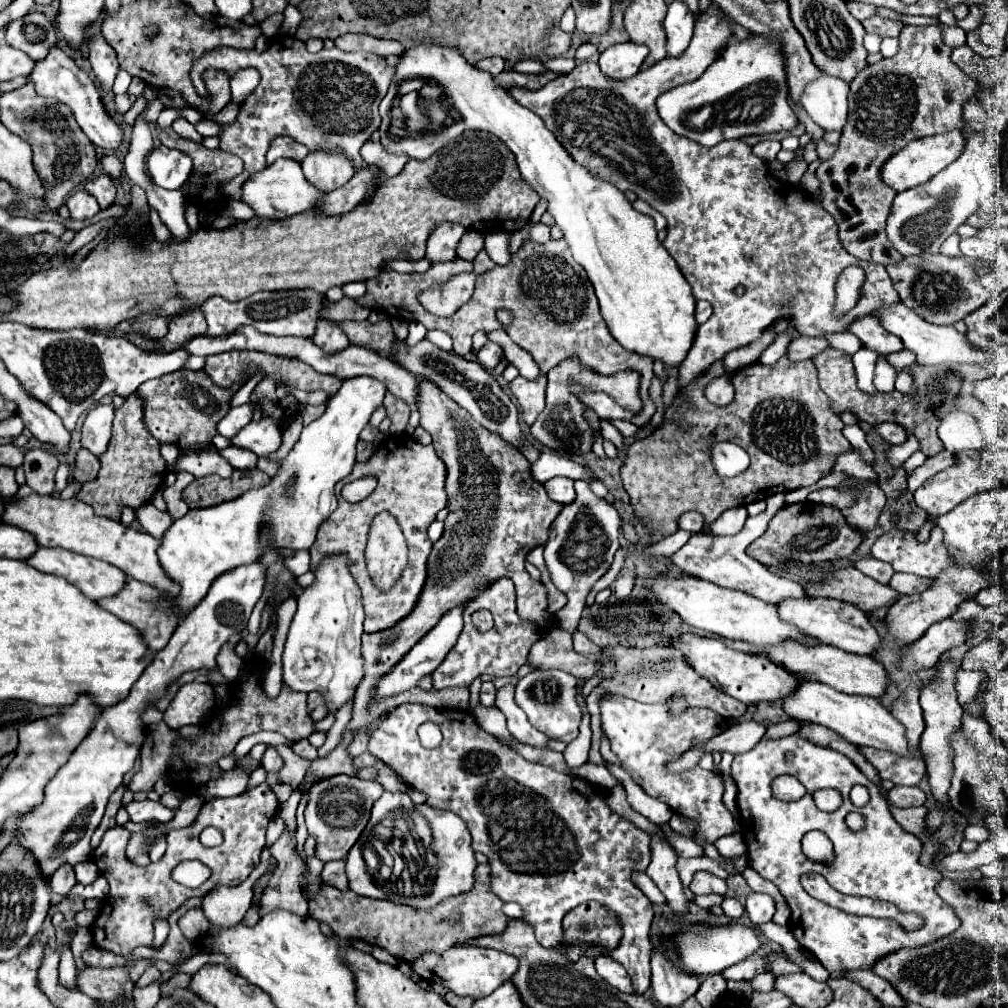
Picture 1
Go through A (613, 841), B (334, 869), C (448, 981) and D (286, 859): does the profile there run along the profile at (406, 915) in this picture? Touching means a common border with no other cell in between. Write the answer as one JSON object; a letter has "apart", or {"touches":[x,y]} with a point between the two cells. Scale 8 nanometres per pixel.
{"A":{"touches":[490,885]},"B":{"touches":[335,886]},"C":{"touches":[441,951]},"D":{"touches":[307,907]}}

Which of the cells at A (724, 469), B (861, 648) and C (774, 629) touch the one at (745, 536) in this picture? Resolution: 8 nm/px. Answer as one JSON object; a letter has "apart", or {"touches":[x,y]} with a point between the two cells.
{"A":"apart","B":{"touches":[792,599]},"C":{"touches":[731,588]}}

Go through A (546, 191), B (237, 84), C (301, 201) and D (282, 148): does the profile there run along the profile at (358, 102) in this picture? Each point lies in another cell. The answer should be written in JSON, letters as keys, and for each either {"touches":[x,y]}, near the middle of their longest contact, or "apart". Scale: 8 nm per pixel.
{"A":{"touches":[384,96]},"B":{"touches":[258,83]},"C":{"touches":[248,178]},"D":{"touches":[290,138]}}

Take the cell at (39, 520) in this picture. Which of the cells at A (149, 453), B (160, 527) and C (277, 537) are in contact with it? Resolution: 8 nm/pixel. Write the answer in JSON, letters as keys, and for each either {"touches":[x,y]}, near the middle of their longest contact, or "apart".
{"A":{"touches":[94,509]},"B":{"touches":[150,535]},"C":{"touches":[166,573]}}

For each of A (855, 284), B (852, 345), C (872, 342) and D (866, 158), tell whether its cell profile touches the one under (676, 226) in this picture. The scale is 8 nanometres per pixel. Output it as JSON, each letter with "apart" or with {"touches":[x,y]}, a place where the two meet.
{"A":{"touches":[859,296]},"B":{"touches":[838,333]},"C":{"touches":[861,318]},"D":{"touches":[841,244]}}

